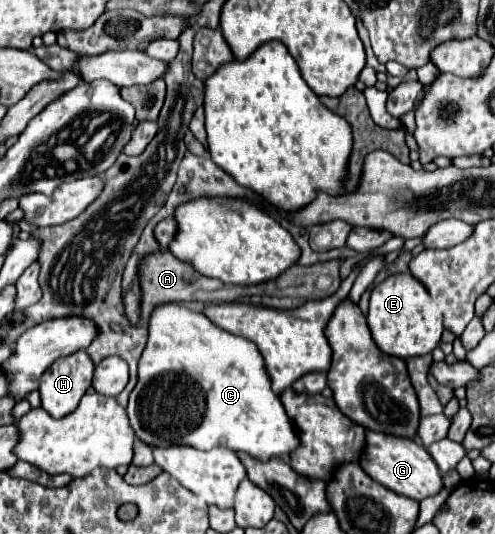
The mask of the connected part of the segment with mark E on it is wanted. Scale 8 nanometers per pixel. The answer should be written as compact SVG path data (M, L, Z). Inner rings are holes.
M395 273L379 285L375 285L369 299L367 323L377 347L383 353L401 359L431 353L437 347L443 333L443 315L435 299L429 295L425 285L417 281L411 273Z

